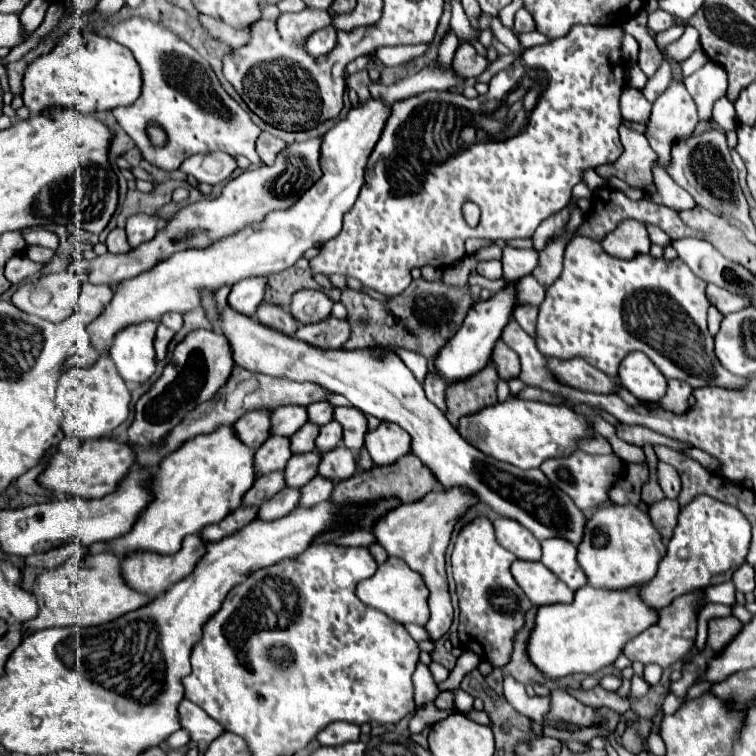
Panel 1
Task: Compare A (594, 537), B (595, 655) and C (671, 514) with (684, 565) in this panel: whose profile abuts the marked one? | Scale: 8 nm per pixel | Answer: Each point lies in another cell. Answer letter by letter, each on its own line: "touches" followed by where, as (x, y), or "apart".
A: touches (657, 567)
B: touches (645, 602)
C: touches (676, 523)

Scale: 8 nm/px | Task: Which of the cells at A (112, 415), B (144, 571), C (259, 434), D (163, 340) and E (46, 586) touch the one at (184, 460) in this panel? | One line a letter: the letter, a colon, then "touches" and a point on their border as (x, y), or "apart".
A: apart
B: touches (157, 552)
C: touches (242, 440)
D: apart
E: touches (116, 555)

